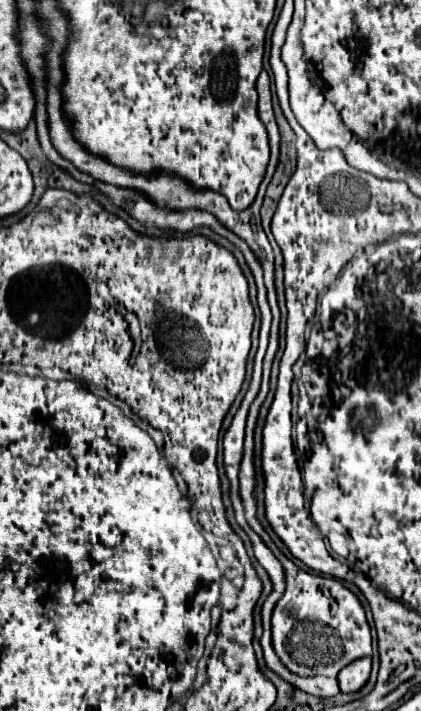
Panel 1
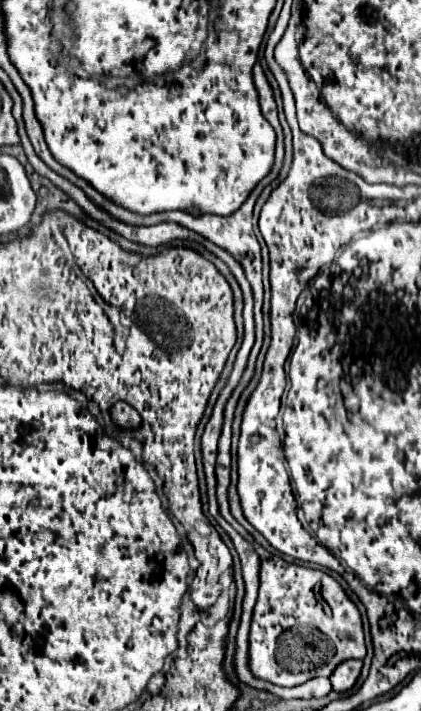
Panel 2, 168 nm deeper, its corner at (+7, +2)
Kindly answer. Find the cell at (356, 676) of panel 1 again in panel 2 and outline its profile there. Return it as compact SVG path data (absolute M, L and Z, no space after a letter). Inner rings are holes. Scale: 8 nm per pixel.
M348 659L348 661L342 661L334 673L330 675L330 681L332 681L332 689L336 693L344 693L344 691L350 691L360 675L360 669L362 669L362 661L356 661L356 659Z

